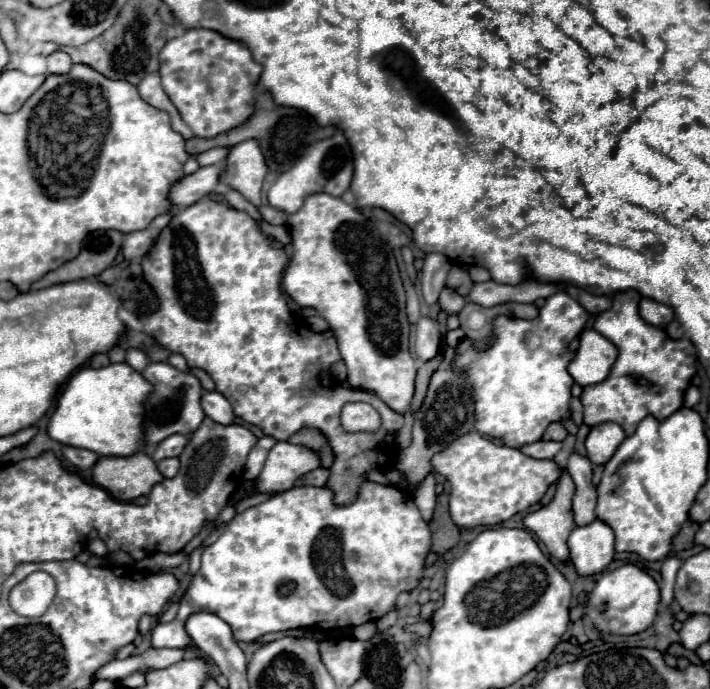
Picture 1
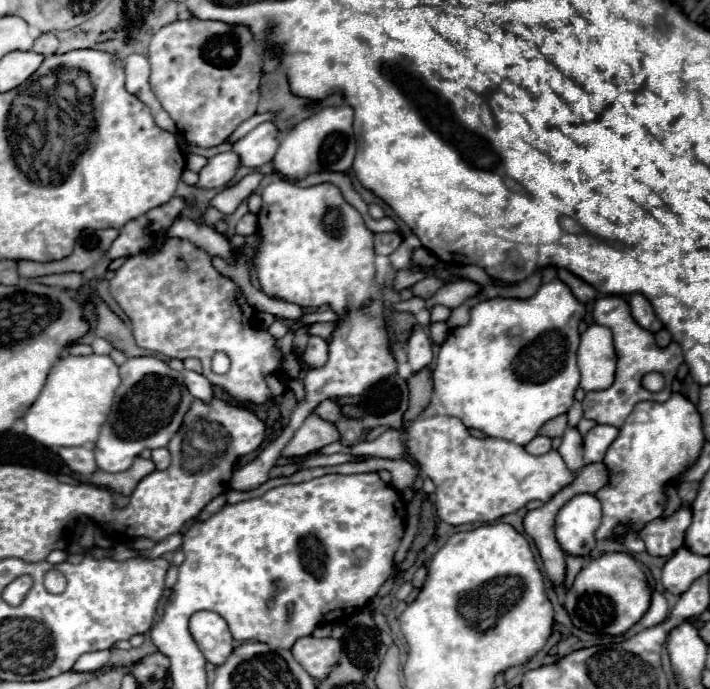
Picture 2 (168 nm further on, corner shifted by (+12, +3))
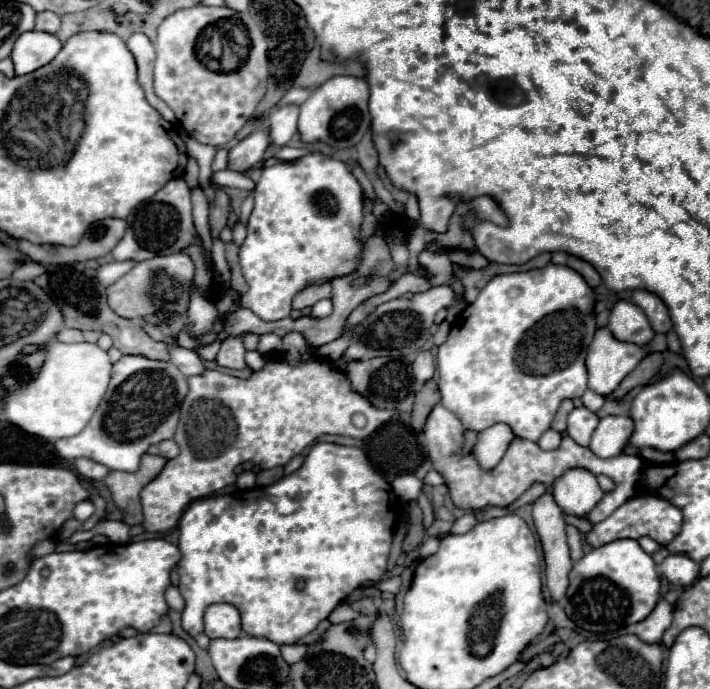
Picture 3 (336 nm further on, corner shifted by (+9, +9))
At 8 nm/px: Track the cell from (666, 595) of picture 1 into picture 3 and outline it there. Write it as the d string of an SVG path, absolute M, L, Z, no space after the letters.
M661 598L655 610L643 622L629 626L629 632L637 634L643 642L649 642L649 644L661 642L661 636L671 626L671 620L673 620L673 606L665 598Z

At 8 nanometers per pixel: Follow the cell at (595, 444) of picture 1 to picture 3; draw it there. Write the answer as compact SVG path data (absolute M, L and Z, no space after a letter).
M605 416L599 420L595 428L589 448L599 458L619 456L631 432L633 432L633 420L629 416Z

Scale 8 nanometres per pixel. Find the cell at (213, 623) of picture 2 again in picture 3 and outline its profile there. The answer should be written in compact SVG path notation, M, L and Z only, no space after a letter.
M211 604L205 610L205 634L215 638L237 638L241 632L241 620L237 608L231 604Z

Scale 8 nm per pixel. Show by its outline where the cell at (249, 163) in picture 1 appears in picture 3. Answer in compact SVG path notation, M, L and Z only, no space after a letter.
M283 106L273 110L269 116L269 138L271 146L285 146L297 134L299 106Z

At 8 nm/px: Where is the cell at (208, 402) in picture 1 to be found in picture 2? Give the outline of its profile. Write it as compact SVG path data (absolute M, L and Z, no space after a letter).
M184 370L184 384L188 386L190 394L198 400L212 400L214 392L212 392L212 384L208 382L208 378L204 378L202 374L198 372L192 372L192 370Z

